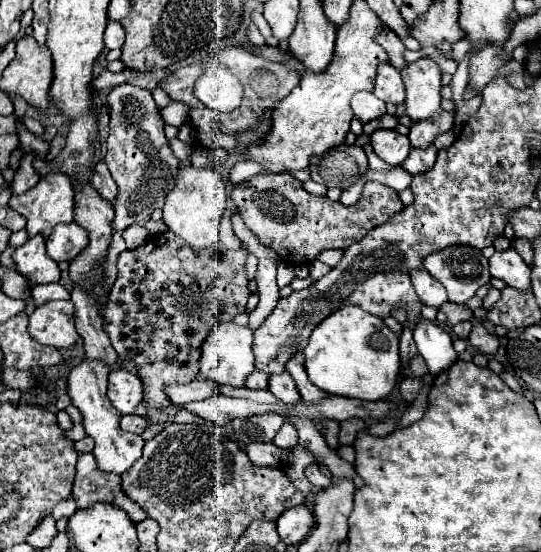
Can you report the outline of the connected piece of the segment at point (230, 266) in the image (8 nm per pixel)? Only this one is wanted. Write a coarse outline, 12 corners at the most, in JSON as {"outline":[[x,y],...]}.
{"outline":[[173,232],[117,258],[103,312],[143,380],[199,374],[211,328],[245,312],[247,250],[195,252]]}

